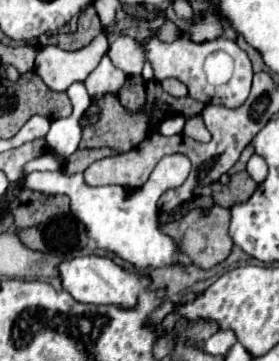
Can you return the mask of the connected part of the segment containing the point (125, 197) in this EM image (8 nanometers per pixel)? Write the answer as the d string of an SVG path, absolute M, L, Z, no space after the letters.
M172 154L160 160L150 174L150 180L132 194L128 194L122 186L88 186L82 174L66 174L64 170L32 172L24 180L24 186L34 192L66 194L70 198L70 212L84 224L88 238L92 238L98 248L120 256L136 268L162 268L174 262L182 262L186 260L186 256L176 250L172 238L160 232L156 202L168 188L176 188L188 178L190 166L192 164L186 156Z

